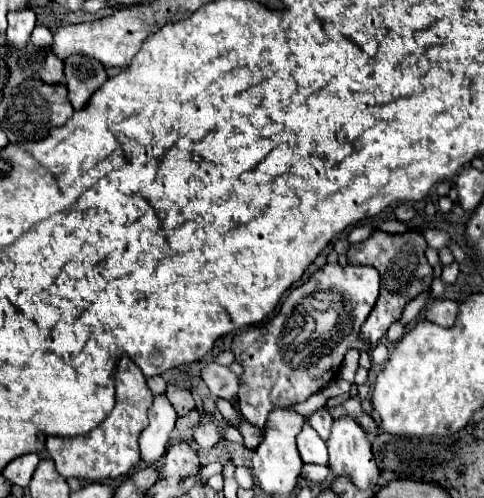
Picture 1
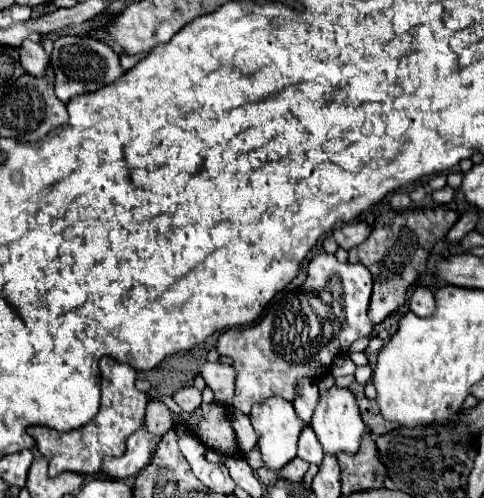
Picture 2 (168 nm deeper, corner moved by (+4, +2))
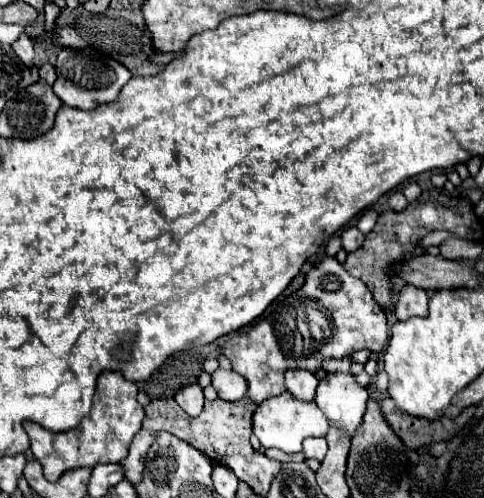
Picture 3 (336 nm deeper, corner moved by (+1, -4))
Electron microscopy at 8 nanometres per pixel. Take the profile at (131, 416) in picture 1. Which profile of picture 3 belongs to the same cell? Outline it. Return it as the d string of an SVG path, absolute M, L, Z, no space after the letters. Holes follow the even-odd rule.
M101 372L97 380L97 392L93 398L93 410L89 416L81 420L75 430L53 434L35 422L25 422L25 432L31 438L31 452L41 462L43 474L49 482L57 482L57 478L73 468L89 466L93 468L99 462L121 462L127 456L129 444L133 436L141 430L145 420L145 410L137 402L137 386L135 382L123 378L119 372Z

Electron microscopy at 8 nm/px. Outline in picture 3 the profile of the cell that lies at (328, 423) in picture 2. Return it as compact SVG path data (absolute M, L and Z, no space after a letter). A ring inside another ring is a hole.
M343 372L327 374L319 382L315 396L315 402L323 410L329 426L339 428L349 438L355 436L361 424L367 400L367 390L355 382L353 374Z

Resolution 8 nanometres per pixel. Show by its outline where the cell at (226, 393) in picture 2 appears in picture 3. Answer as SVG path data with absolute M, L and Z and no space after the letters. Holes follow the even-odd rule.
M215 370L213 372L213 388L217 390L219 398L227 402L237 402L247 392L247 380L235 374L233 370Z

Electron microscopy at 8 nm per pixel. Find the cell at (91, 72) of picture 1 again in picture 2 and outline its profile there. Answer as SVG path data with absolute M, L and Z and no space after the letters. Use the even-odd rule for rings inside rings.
M88 34L82 36L60 36L54 40L54 52L50 56L56 80L54 80L54 92L62 102L68 102L76 94L90 94L100 90L106 84L112 84L124 74L124 68L120 66L118 52L104 44L102 40L96 40Z

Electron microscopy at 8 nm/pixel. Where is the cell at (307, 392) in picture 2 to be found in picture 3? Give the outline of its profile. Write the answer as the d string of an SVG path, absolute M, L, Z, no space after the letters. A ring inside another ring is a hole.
M287 370L285 384L287 384L287 390L291 390L295 398L303 402L313 402L319 380L307 370Z

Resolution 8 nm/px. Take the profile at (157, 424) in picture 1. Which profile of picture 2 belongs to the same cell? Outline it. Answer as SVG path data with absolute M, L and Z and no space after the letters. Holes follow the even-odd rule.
M144 428L136 430L128 442L126 442L126 452L120 458L104 458L100 472L106 474L108 478L114 480L124 480L124 478L132 478L136 476L152 458L152 436L148 436L148 432Z

